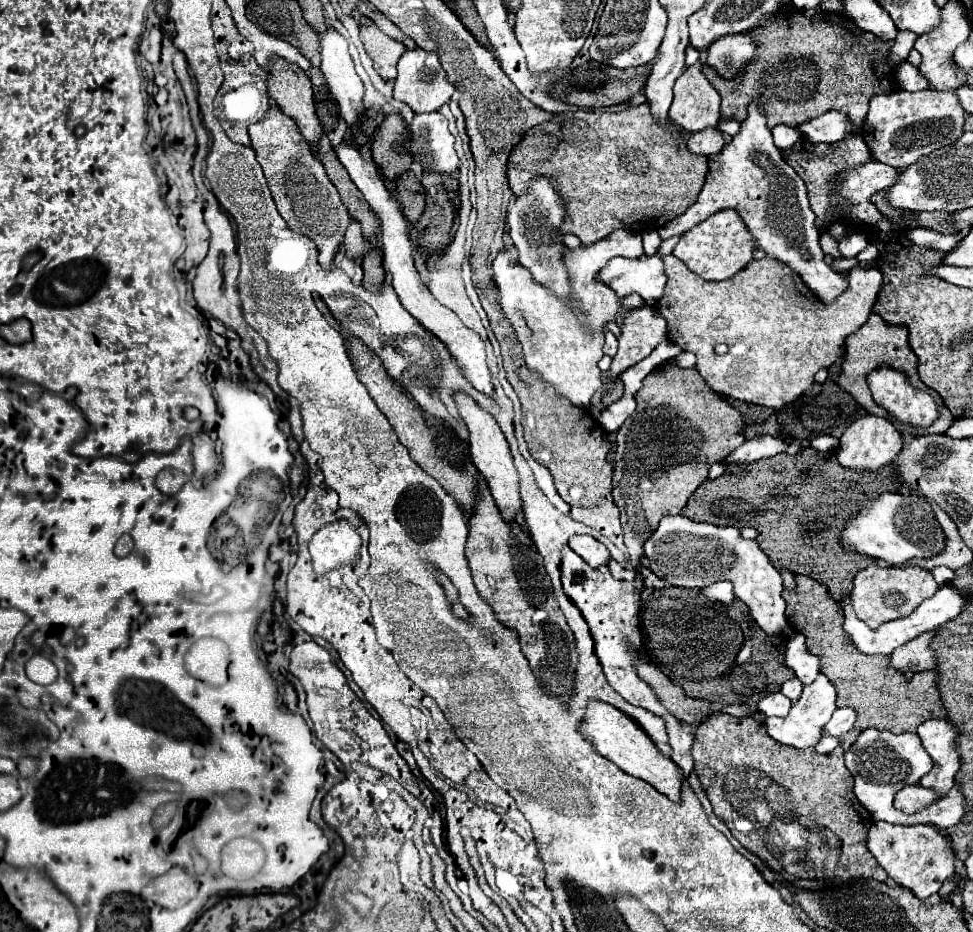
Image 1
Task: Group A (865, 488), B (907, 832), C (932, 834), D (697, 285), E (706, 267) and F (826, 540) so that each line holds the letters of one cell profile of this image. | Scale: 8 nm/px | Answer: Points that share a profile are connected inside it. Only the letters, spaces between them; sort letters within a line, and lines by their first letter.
A F
B C
D
E

